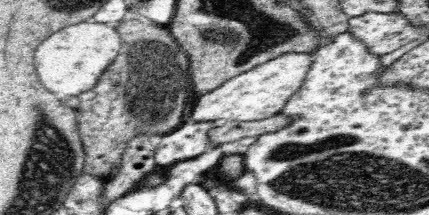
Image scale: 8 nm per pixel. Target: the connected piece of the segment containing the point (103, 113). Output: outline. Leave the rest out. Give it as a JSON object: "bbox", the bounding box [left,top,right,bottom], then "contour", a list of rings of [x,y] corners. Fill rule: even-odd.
{"bbox":[76,20,190,178],"contour":[[[130,20],[120,22],[115,31],[120,35],[122,47],[117,58],[101,75],[92,91],[79,95],[80,104],[76,111],[76,123],[85,151],[83,173],[96,178],[110,178],[113,169],[120,165],[128,142],[138,134],[149,135],[154,141],[179,128],[186,117],[184,107],[188,99],[186,87],[190,87],[189,55],[180,47],[167,27],[155,27],[147,22]]]}

